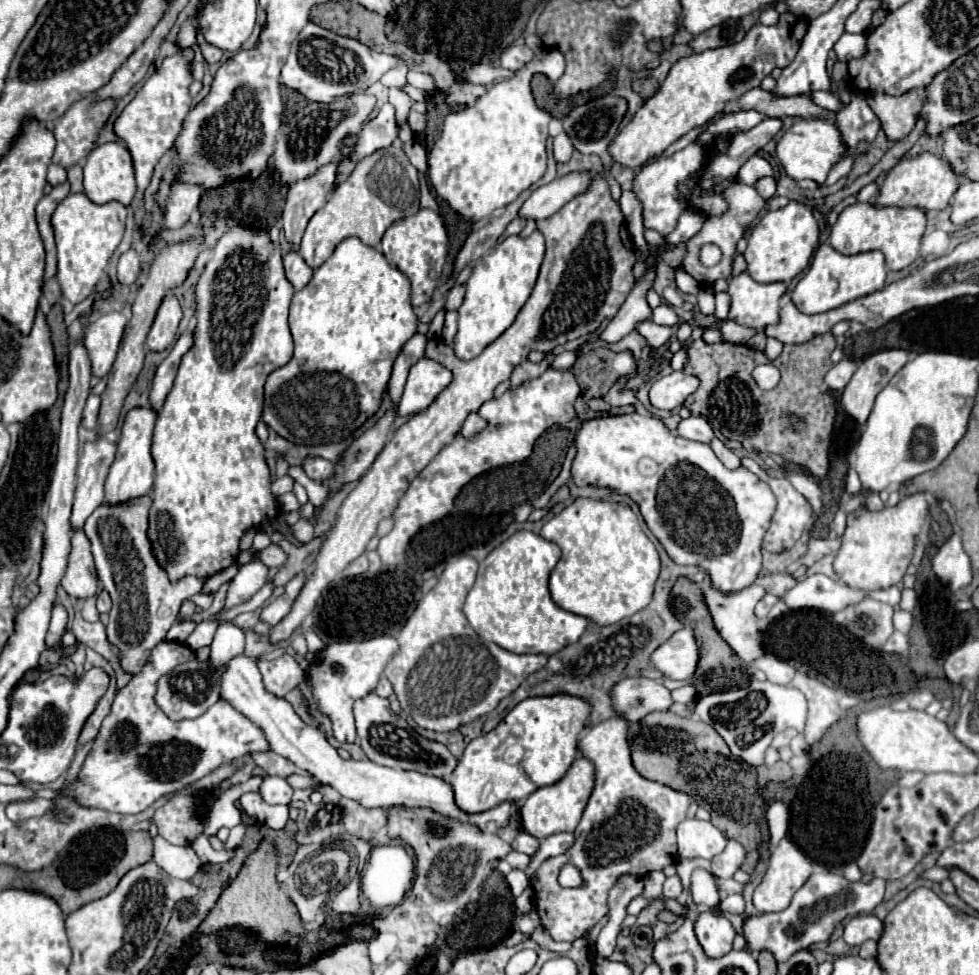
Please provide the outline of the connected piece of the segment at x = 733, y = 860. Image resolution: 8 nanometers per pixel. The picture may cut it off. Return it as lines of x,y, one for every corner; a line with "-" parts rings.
730,840
728,846
724,848
724,852
720,852
712,858
712,874
716,878
732,878
734,872
740,868
744,856
746,856
744,848
738,842

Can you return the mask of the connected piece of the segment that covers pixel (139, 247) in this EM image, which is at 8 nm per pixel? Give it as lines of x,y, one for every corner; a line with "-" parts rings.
190,22
182,24
176,36
176,46
178,52
174,56
164,58
162,66
146,80
146,84
140,88
140,92
136,94
136,98
122,110
122,114
116,118
114,122
114,132
118,134
118,138
124,140
124,144
128,146
132,160
134,160
134,168
136,168
136,182
138,182
138,192
134,196
132,202
132,212
134,212
134,234
132,234
132,248
136,252
146,250
146,244
142,240
144,236
144,220
148,216
146,208
144,208
144,190
150,184
150,178
154,174
154,166
158,164
158,160
174,146
174,140
178,138
180,130
182,130
182,122
192,106
192,96
190,96
190,84
194,82
192,72
190,72
190,64
194,60
194,50
192,46
196,44
196,30

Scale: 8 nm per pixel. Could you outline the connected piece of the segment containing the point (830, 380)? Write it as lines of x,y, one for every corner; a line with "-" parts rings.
844,358
844,360
840,360
838,364
834,364
834,366
828,370
828,374
824,376
824,384
826,384
830,390
838,390
838,392
840,392
840,390
846,388
846,384
848,384
850,378
854,376
856,368
858,368
858,364
856,364
854,360

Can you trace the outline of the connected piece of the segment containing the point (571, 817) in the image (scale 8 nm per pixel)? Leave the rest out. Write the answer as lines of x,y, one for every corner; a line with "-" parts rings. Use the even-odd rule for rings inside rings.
576,758
568,772
556,784
538,788
526,798
520,808
522,828
538,840
544,840
558,832
574,832
584,812
584,804
588,802
588,792
592,792
592,764
588,764
588,760
584,758

